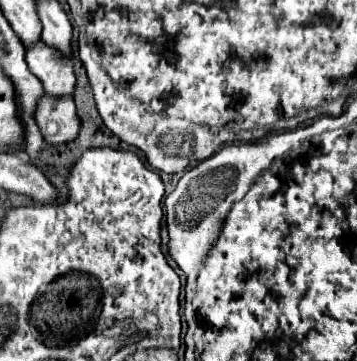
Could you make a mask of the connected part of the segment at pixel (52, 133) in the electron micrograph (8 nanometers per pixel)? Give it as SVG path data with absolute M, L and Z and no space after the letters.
M42 95L42 99L38 99L38 111L34 113L34 119L44 141L50 145L60 145L76 139L80 129L74 99L68 95L66 99Z

